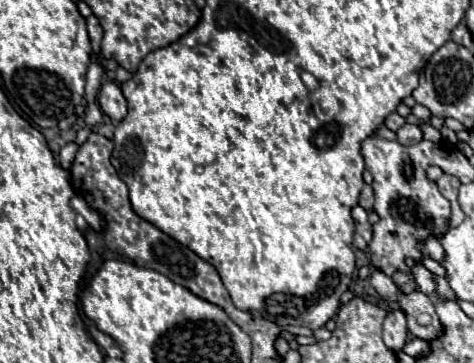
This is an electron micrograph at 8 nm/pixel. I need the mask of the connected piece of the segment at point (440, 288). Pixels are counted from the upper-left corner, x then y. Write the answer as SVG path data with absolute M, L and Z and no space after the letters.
M433 274L433 280L435 280L435 284L437 284L437 294L439 294L439 298L453 300L453 290L449 288L447 280L445 280L445 278L441 278L441 276L437 276L437 274Z

